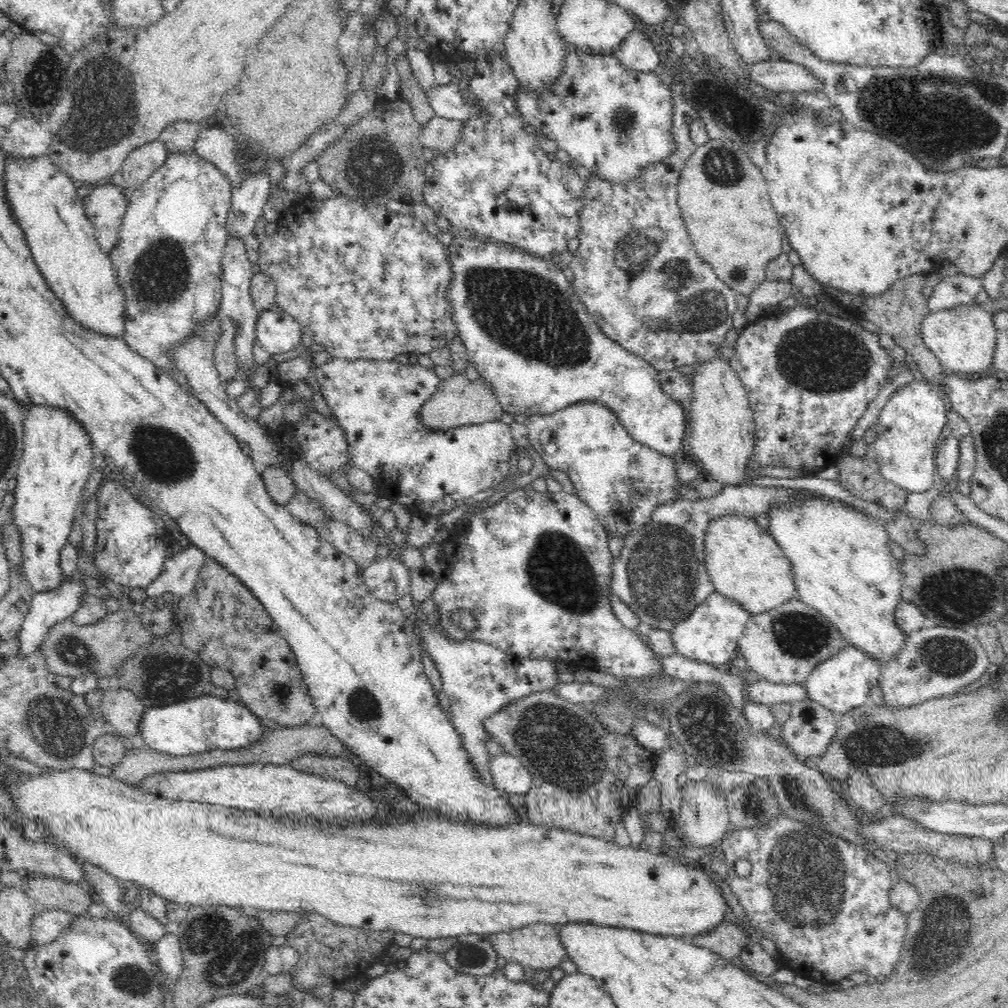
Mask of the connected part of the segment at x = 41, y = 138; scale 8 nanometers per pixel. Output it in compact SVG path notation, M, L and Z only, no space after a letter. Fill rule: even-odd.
M17 116L2 140L3 150L12 157L46 155L52 140L49 125L34 117Z

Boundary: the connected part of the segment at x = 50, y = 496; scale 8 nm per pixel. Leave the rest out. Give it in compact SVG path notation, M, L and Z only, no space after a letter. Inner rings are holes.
M48 405L26 406L23 433L24 449L17 468L12 515L22 535L26 578L36 593L48 592L64 580L59 554L68 542L74 511L92 474L93 445L80 421L68 411Z

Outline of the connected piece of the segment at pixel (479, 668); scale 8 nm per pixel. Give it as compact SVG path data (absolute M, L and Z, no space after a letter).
M420 614L418 617L421 620L418 628L421 628L419 637L422 650L428 653L428 657L436 664L444 684L443 692L450 700L452 713L450 721L461 736L478 775L482 779L487 778L490 782L489 770L492 756L487 751L488 734L483 725L484 720L500 712L508 704L523 699L524 696L556 688L560 681L555 663L548 659L520 659L516 655L512 656L496 646L478 640L465 639L460 642L450 640L439 624L430 628L424 621L425 617Z

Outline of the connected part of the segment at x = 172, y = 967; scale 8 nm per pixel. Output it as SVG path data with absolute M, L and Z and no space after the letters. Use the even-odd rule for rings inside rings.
M166 931L155 943L155 956L167 980L174 984L184 970L183 952L176 931Z

